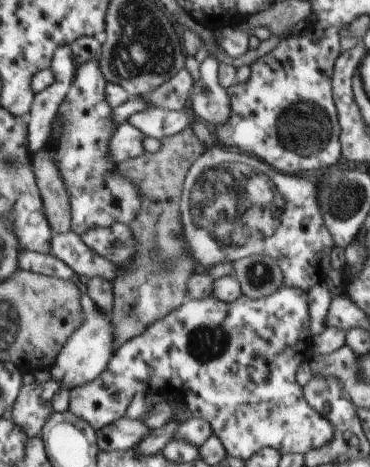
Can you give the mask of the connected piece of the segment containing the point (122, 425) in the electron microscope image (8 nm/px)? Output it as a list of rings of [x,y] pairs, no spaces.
[[[117,419],[102,429],[95,430],[100,451],[127,451],[134,449],[152,429],[141,420]]]

